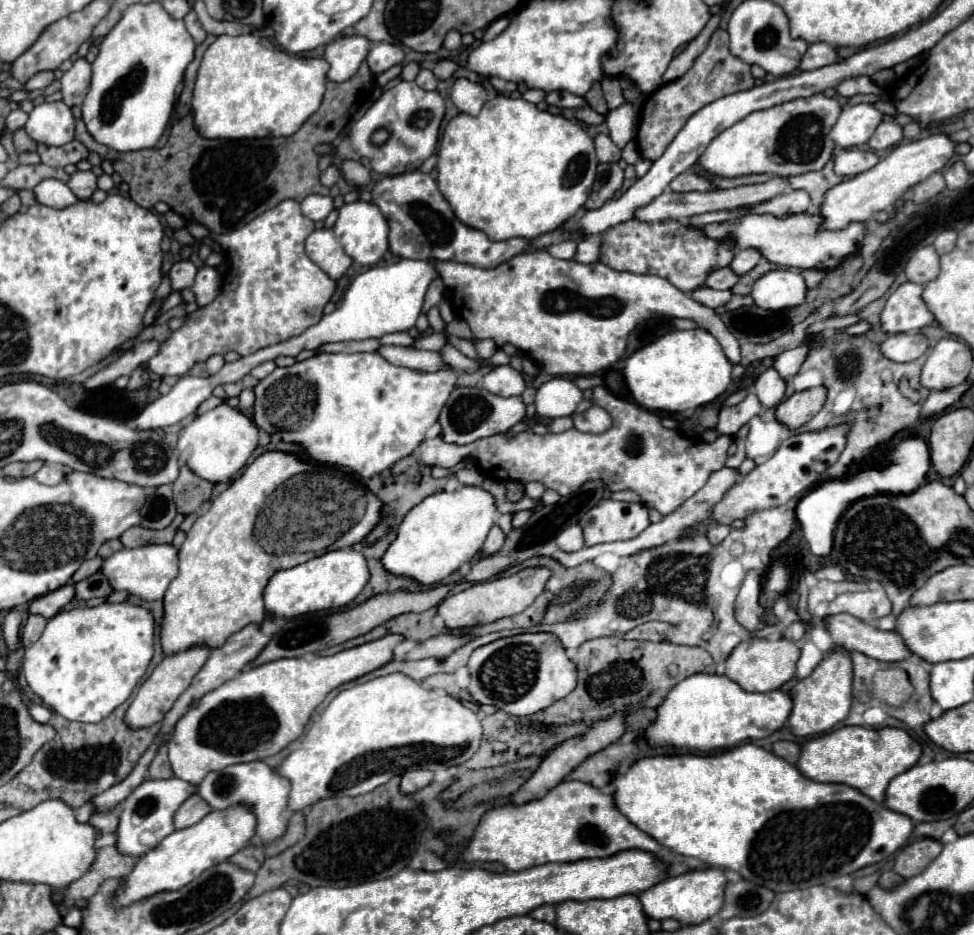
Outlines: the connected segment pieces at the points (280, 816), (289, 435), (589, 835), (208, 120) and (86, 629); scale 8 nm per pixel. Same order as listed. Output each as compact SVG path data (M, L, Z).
M255 760L247 764L227 766L219 772L207 774L207 778L197 788L197 794L211 806L211 810L227 810L231 806L249 806L257 818L255 838L259 838L259 844L265 846L283 838L287 832L289 816L291 816L291 810L287 810L289 790L291 790L291 782L287 782L287 778L277 774L265 762Z
M315 354L289 368L275 368L267 378L259 380L253 388L253 422L269 436L275 432L283 442L301 444L305 454L321 464L345 466L357 472L363 480L381 474L397 460L413 454L425 439L427 430L437 422L439 410L455 388L455 370L445 368L439 372L415 372L389 364L379 354Z
M565 780L541 800L523 806L503 804L489 810L473 840L463 852L465 862L501 862L509 872L527 870L549 862L577 862L585 858L611 858L625 850L643 850L663 864L673 862L673 852L633 826L615 806L613 796L585 782Z
M253 34L241 36L219 36L205 52L197 72L193 90L195 128L203 138L269 138L269 136L291 136L303 122L317 112L321 106L327 84L327 60L325 58L299 58L283 52L269 38Z
M129 602L99 604L95 608L79 606L75 610L59 612L47 622L41 638L25 650L25 680L29 688L63 718L77 722L101 722L131 696L139 678L145 674L149 660L153 658L153 630L155 624L149 610Z

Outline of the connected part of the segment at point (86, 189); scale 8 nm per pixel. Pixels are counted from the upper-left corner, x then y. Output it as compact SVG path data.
M89 170L89 172L75 172L69 176L69 188L79 196L79 198L89 198L95 190L97 190L97 176Z

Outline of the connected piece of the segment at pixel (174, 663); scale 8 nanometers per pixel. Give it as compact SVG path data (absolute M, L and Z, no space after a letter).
M193 646L193 648L185 650L185 652L177 652L177 654L165 656L159 662L159 666L149 674L149 678L139 686L131 706L127 708L127 714L125 714L127 726L131 726L133 730L139 730L139 728L153 726L155 722L161 722L163 716L175 704L175 700L187 690L187 686L191 684L193 676L203 668L203 662L207 660L207 656L209 656L209 648L207 646Z

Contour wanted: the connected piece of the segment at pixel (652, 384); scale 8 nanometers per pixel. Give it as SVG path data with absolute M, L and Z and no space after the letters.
M703 328L675 330L643 346L625 362L625 382L635 402L647 410L685 412L713 402L727 392L733 364L723 354L719 342Z

